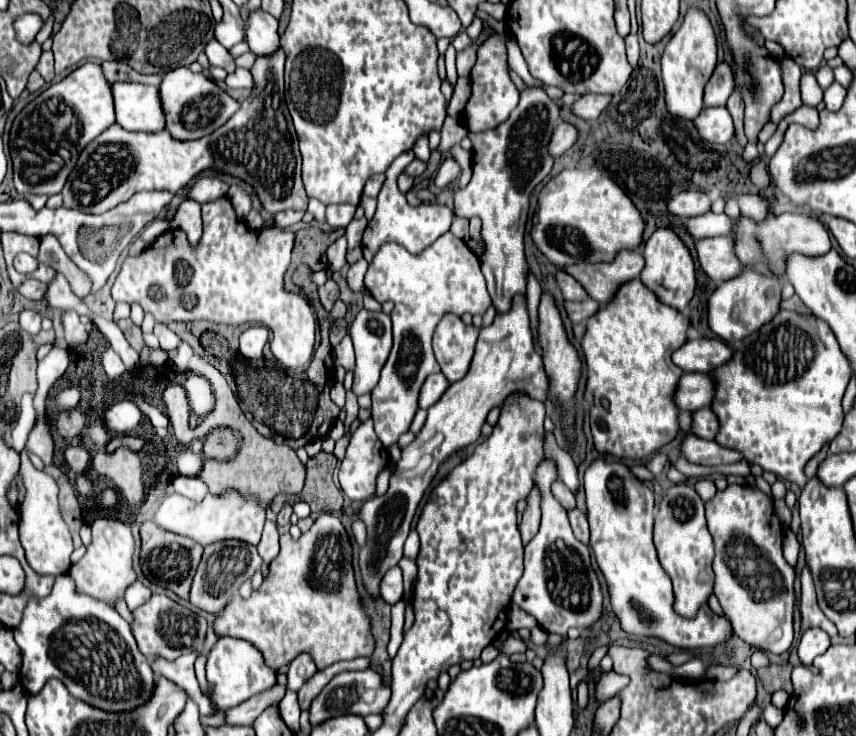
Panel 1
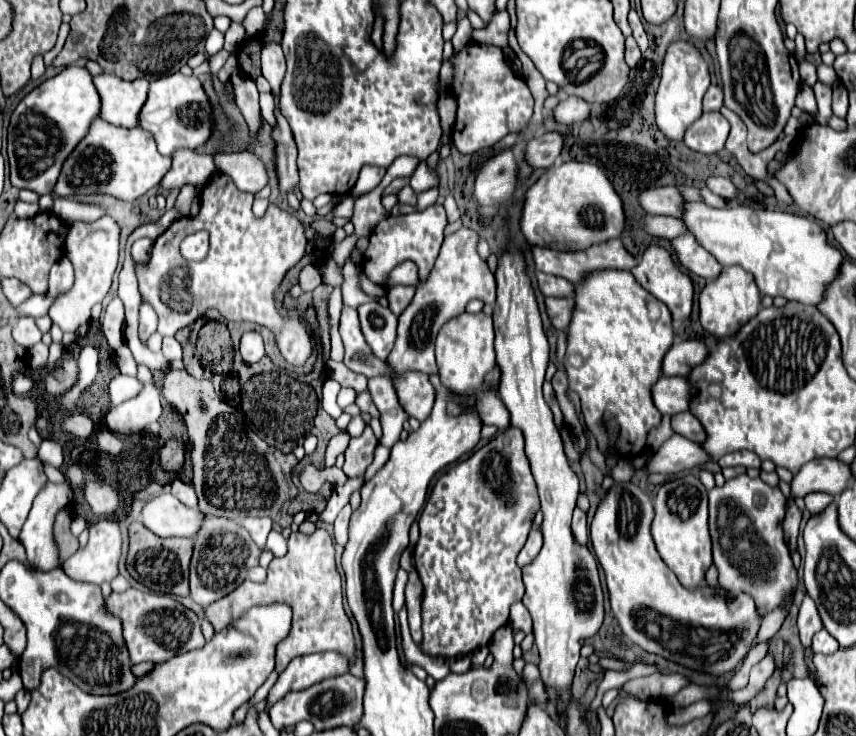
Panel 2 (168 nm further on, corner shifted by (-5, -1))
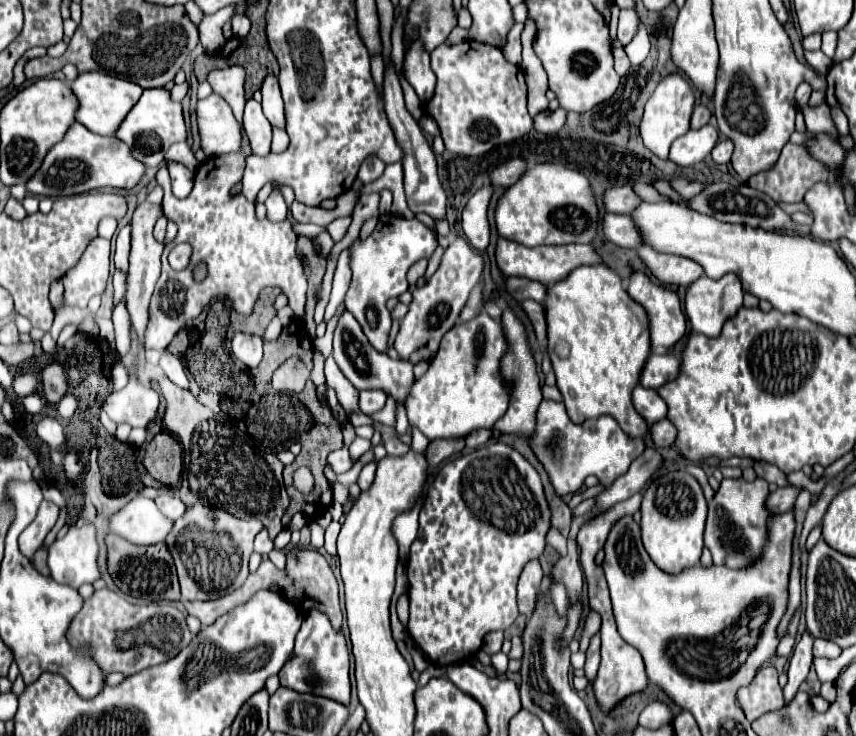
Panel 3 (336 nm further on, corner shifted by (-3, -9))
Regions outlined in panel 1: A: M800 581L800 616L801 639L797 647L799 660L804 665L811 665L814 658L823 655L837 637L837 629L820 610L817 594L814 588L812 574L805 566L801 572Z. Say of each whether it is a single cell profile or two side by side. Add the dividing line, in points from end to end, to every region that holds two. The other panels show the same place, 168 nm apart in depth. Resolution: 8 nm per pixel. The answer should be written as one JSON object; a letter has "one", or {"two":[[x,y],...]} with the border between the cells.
{"A":{"two":[[802,630],[810,627],[826,629],[832,640]]}}

